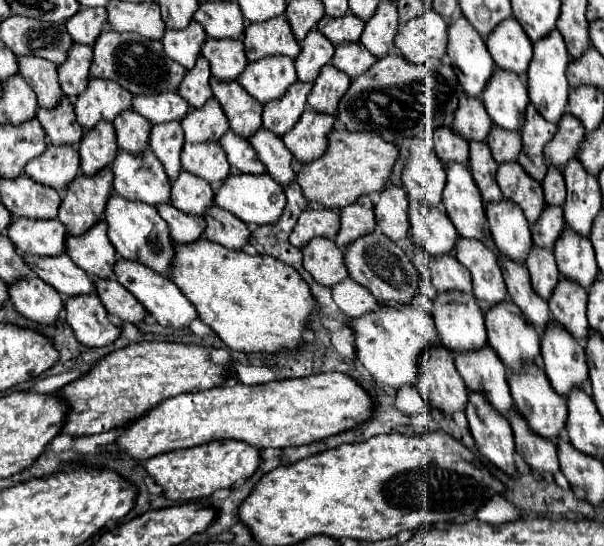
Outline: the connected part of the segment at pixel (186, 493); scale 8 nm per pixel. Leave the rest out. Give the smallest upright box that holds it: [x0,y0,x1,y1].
[144,441,260,503]

